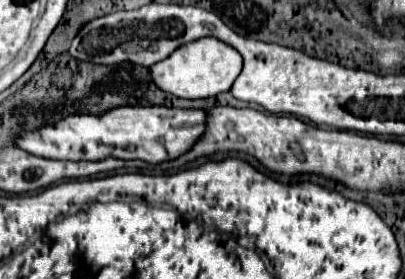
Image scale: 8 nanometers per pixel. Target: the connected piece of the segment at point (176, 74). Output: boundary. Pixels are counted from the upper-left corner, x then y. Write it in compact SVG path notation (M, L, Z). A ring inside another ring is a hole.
M201 38L179 46L171 56L149 68L155 86L177 98L209 98L227 92L241 72L241 54L217 38Z

